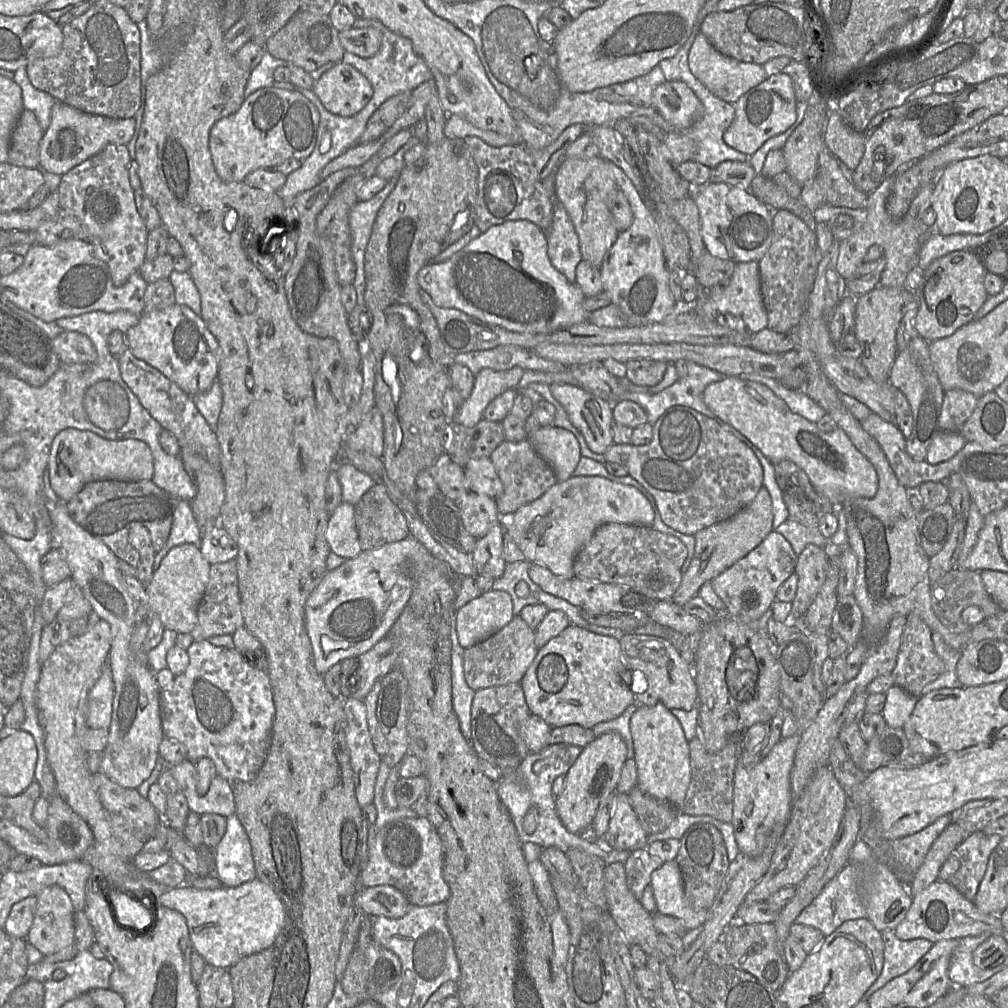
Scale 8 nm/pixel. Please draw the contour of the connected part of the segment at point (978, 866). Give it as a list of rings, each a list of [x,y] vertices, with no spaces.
[[[977,831],[957,847],[955,852],[960,867],[948,882],[967,900],[974,902],[986,873],[989,857],[1001,840],[999,835],[986,835]]]

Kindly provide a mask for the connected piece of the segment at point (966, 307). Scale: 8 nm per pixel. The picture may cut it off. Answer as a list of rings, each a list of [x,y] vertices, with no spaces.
[[[959,250],[934,260],[926,269],[919,270],[918,265],[909,272],[905,287],[918,296],[918,311],[915,327],[918,334],[928,342],[948,337],[961,326],[972,322],[976,312],[981,308],[989,294],[984,286],[987,266],[979,250]]]

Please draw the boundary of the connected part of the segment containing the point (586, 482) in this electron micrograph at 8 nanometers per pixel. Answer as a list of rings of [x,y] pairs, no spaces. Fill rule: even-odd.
[[[579,476],[557,482],[540,498],[520,507],[511,516],[502,519],[505,531],[530,563],[538,563],[554,575],[570,579],[575,577],[573,564],[577,554],[590,541],[595,531],[608,523],[652,526],[654,511],[645,496],[636,488],[610,481],[600,476]]]

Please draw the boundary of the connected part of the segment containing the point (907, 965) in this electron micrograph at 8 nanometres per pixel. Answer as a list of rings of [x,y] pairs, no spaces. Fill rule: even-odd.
[[[885,930],[881,932],[884,942],[884,965],[882,972],[878,979],[872,984],[872,986],[865,992],[862,997],[863,1001],[867,1001],[870,996],[885,986],[891,980],[910,971],[931,949],[934,943],[927,939],[913,939],[903,941],[900,940],[891,930]]]

